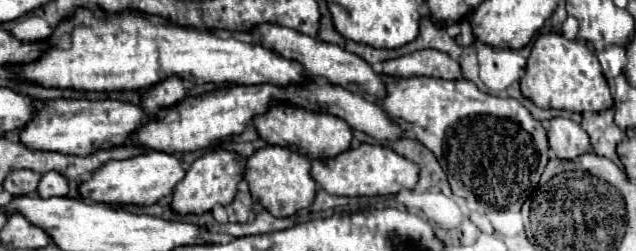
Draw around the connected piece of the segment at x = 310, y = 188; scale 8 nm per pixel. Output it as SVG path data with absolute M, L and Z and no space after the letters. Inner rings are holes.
M265 146L247 158L245 180L249 184L251 198L259 202L267 212L277 218L293 216L299 208L309 208L317 194L317 184L311 178L309 160L285 146Z

